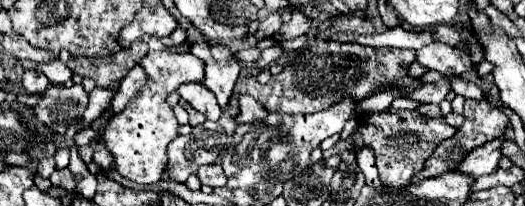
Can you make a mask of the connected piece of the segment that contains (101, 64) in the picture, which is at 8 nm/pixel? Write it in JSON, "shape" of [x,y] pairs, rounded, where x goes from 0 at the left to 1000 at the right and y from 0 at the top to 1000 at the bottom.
{"shape":[[[261,189],[242,238],[208,277],[135,286],[131,325],[139,354],[154,354],[158,374],[181,383],[185,422],[219,422],[276,257],[280,257],[280,209]]]}

